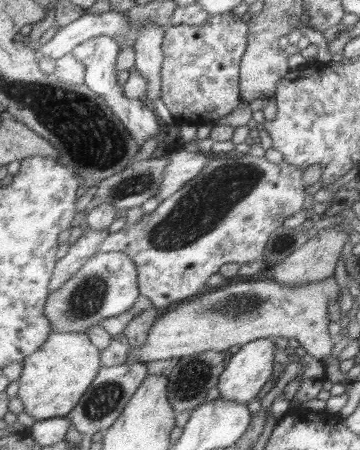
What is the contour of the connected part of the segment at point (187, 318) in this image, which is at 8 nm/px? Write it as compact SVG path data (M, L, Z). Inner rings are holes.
M238 275L224 278L217 290L197 295L194 300L172 304L162 313L159 313L147 333L145 343L135 351L135 356L142 363L175 357L180 359L182 356L194 355L207 350L227 353L227 349L230 346L235 346L235 344L241 346L251 342L251 340L267 337L285 337L286 339L294 338L305 348L305 352L309 356L326 362L334 345L334 341L329 338L327 303L337 297L339 292L339 286L332 276L319 280L317 283L313 282L299 287L279 285L273 280L247 281L246 276Z

